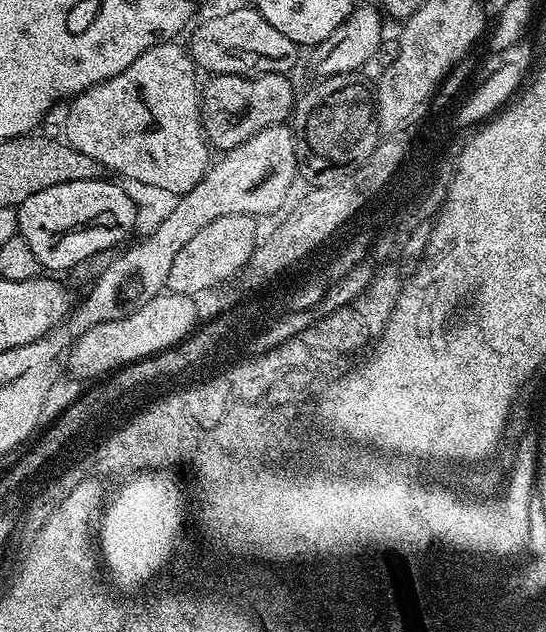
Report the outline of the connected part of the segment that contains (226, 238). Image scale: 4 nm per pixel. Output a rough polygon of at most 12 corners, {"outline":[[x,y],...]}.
{"outline":[[224,215],[172,259],[166,289],[197,298],[251,264],[255,218]]}

